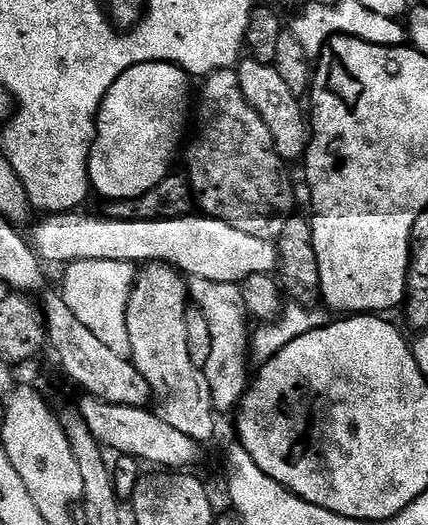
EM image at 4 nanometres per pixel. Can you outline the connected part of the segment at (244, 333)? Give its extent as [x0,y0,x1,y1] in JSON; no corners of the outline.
[187,278,251,415]

